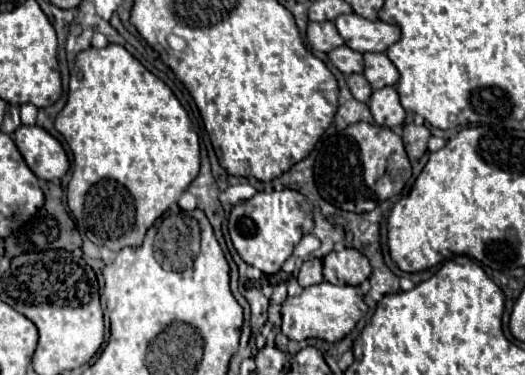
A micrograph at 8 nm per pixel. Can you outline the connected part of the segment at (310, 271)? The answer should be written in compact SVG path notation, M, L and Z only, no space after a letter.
M307 259L301 269L299 269L299 285L301 287L309 287L309 285L317 285L323 281L323 273L321 273L321 259Z

